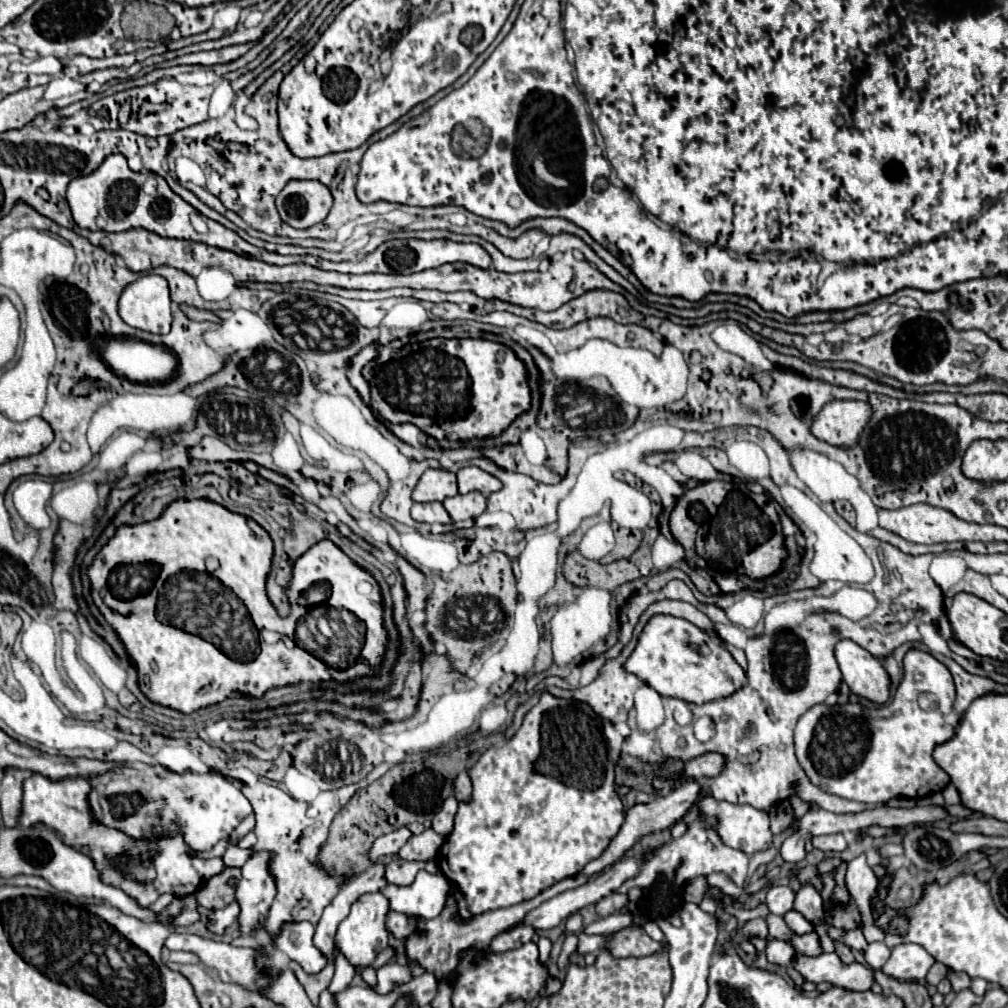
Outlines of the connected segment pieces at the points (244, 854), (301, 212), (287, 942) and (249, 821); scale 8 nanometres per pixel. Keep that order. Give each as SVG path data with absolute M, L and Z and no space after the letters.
M230 846L222 858L224 858L224 864L230 864L230 866L244 866L244 862L246 862L250 856L252 856L252 848Z
M290 180L278 194L276 208L292 228L310 228L328 216L332 194L318 180Z
M310 922L284 924L282 934L274 940L276 948L282 950L290 960L298 962L308 974L318 974L328 964L326 956L312 942L314 926Z
M254 814L246 816L246 818L240 822L240 826L232 832L232 844L236 844L240 838L244 838L250 830L254 830Z

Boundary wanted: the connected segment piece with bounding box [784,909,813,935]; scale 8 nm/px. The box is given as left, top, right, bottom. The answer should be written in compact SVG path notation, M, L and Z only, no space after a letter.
M790 910L784 916L787 925L798 935L809 933L813 926L798 912Z

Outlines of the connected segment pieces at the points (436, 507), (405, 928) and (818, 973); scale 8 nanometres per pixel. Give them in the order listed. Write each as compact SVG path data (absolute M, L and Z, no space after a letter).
M426 502L426 504L414 504L412 506L412 518L418 522L440 522L440 524L450 524L452 518L448 516L446 508L442 506L442 502Z
M390 912L386 926L396 938L408 938L416 930L416 918L406 916L406 914L398 914L398 912Z
M820 954L820 956L794 956L792 966L810 982L830 982L834 986L842 986L846 990L870 990L874 976L872 970L854 962L854 964L842 964L838 954Z

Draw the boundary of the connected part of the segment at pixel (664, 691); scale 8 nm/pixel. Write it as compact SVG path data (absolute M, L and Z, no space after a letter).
M664 614L652 616L646 622L634 652L624 662L624 670L636 674L660 696L672 696L694 704L724 698L746 682L744 670L720 642L714 642L704 630L696 628L688 620Z

